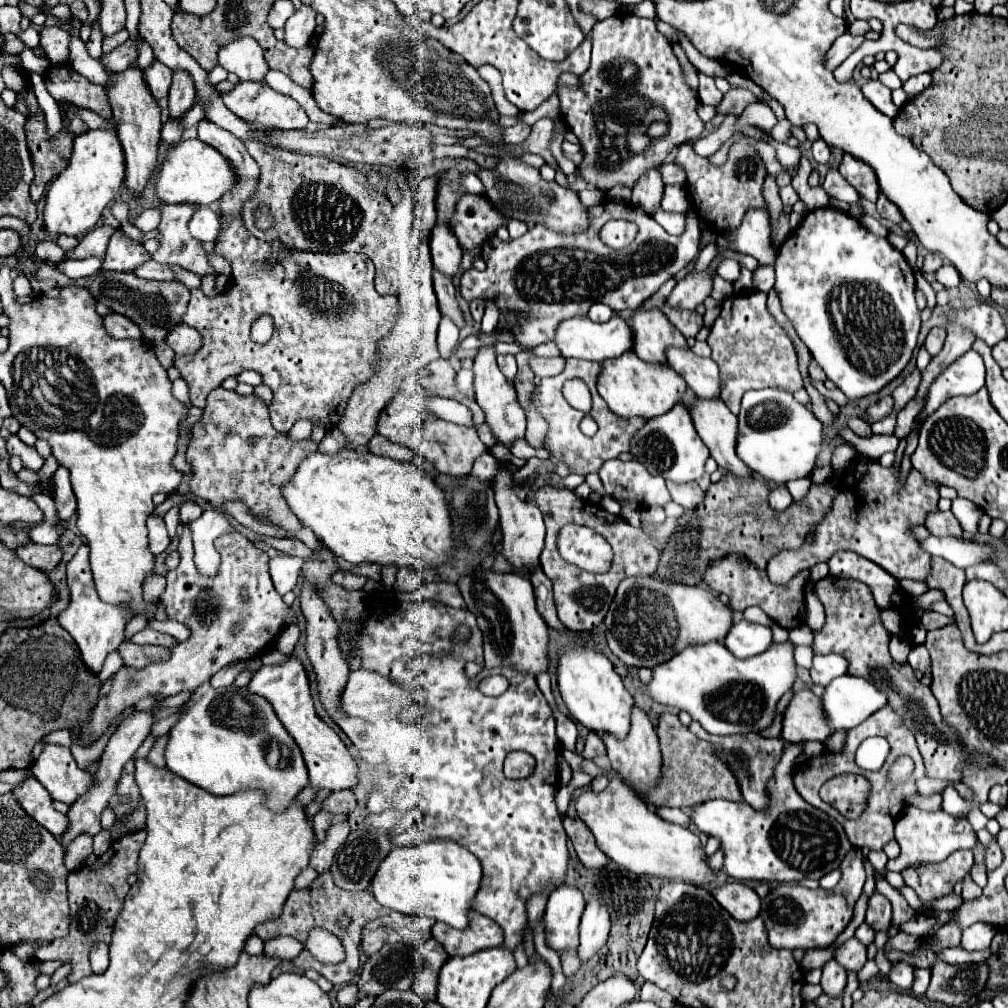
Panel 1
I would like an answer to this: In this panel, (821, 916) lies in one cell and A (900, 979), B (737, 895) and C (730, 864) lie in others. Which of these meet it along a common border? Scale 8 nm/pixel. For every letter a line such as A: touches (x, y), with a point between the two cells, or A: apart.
A: apart
B: touches (760, 907)
C: touches (785, 882)

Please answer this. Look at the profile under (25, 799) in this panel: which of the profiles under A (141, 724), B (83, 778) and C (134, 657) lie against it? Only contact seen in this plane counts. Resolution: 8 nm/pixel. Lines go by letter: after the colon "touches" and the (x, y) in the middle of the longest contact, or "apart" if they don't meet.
A: touches (66, 828)
B: touches (43, 786)
C: apart

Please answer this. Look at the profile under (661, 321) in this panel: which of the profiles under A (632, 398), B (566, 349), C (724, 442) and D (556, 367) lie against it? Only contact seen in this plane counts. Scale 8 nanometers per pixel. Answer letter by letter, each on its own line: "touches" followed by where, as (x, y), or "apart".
A: touches (647, 360)
B: touches (631, 333)
C: apart
D: apart

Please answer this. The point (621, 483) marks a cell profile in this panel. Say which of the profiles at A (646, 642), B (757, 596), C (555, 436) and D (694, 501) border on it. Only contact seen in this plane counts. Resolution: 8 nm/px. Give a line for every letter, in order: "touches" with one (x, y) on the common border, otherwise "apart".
A: apart
B: apart
C: touches (604, 462)
D: touches (668, 490)

